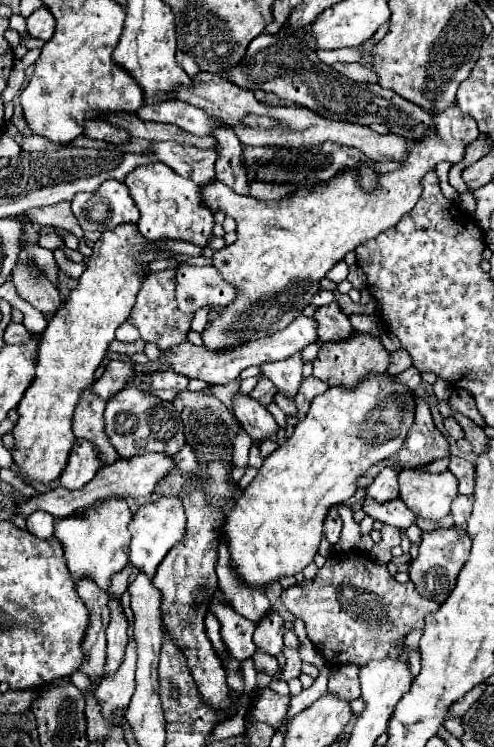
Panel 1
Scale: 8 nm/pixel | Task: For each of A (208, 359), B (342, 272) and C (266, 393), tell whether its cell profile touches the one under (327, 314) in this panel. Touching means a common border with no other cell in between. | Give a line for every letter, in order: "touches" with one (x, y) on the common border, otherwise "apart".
A: touches (316, 327)
B: apart
C: apart

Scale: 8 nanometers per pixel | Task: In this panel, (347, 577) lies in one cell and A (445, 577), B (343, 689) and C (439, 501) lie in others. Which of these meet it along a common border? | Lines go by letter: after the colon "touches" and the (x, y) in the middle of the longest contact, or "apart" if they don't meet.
A: touches (421, 594)
B: touches (347, 663)
C: apart

